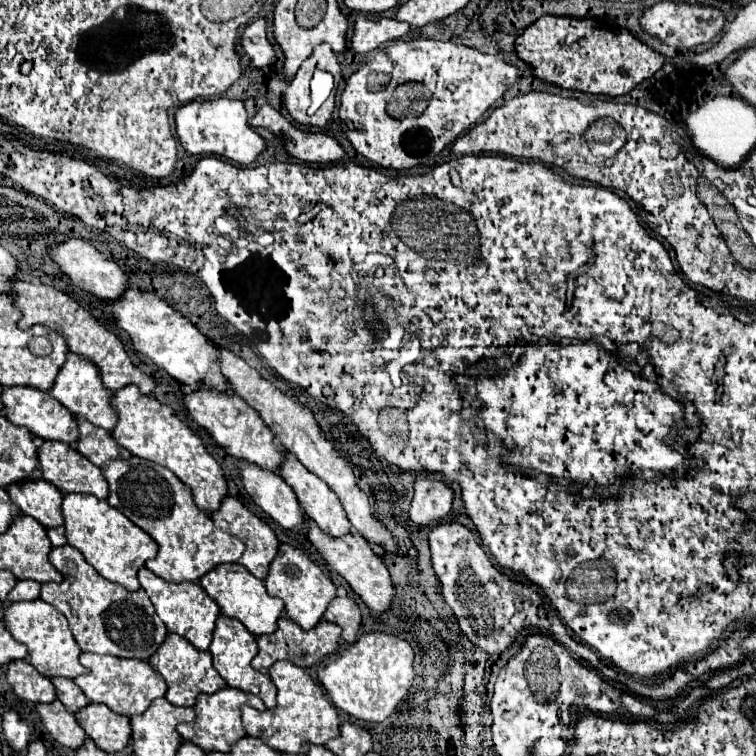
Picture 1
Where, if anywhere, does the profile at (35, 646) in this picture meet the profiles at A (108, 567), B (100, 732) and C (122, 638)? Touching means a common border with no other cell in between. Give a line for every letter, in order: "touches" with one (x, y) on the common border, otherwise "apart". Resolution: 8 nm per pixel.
A: apart
B: apart
C: touches (65, 619)

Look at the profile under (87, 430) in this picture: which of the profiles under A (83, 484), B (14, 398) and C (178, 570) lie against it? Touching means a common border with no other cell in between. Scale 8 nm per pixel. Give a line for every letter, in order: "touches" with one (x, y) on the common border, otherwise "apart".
A: touches (85, 457)
B: touches (77, 431)
C: touches (116, 458)

